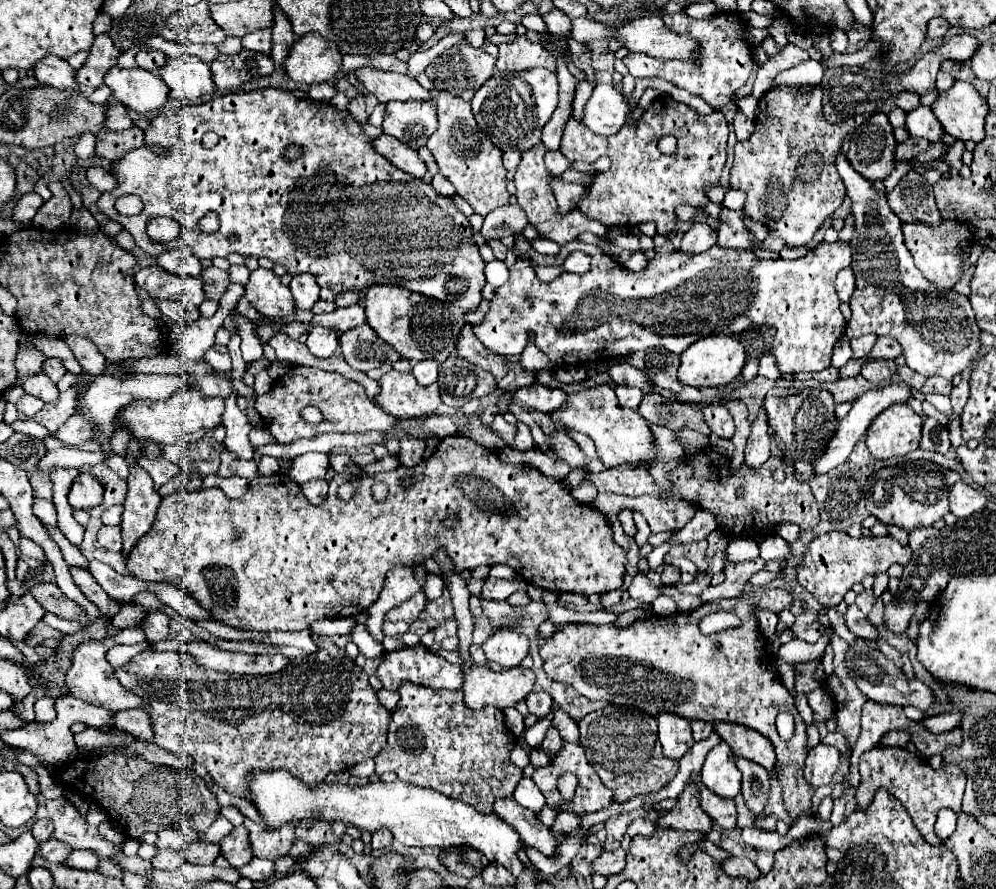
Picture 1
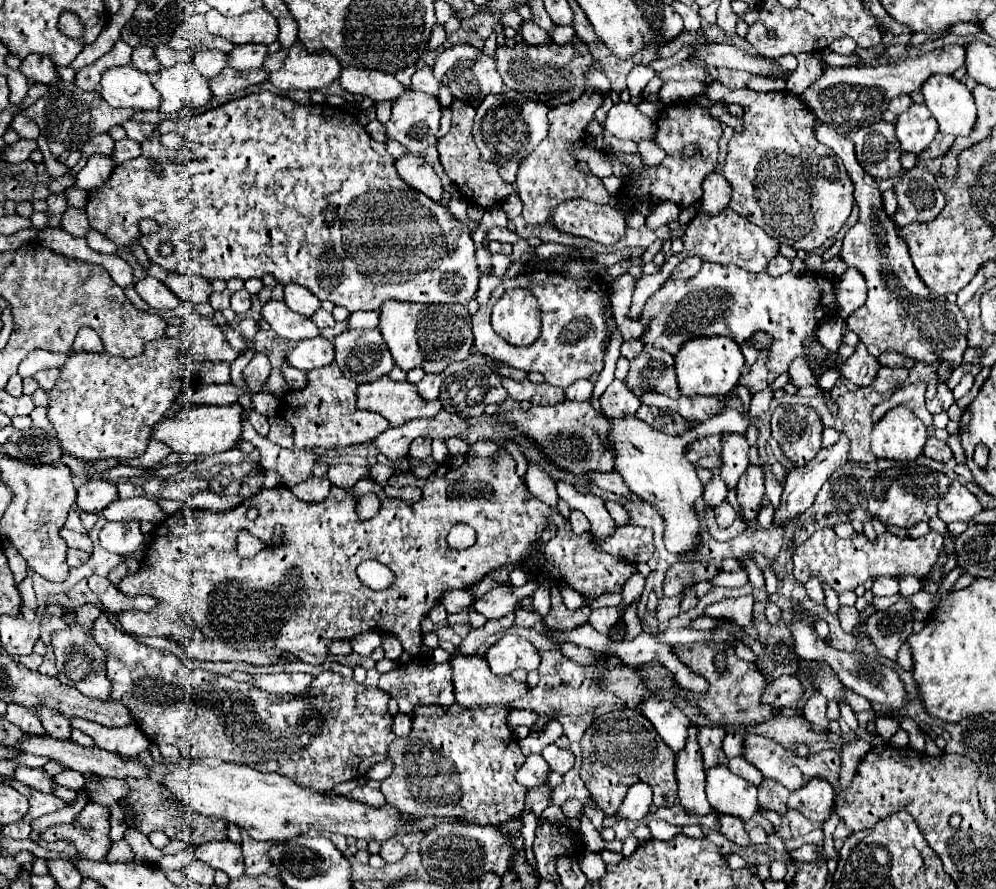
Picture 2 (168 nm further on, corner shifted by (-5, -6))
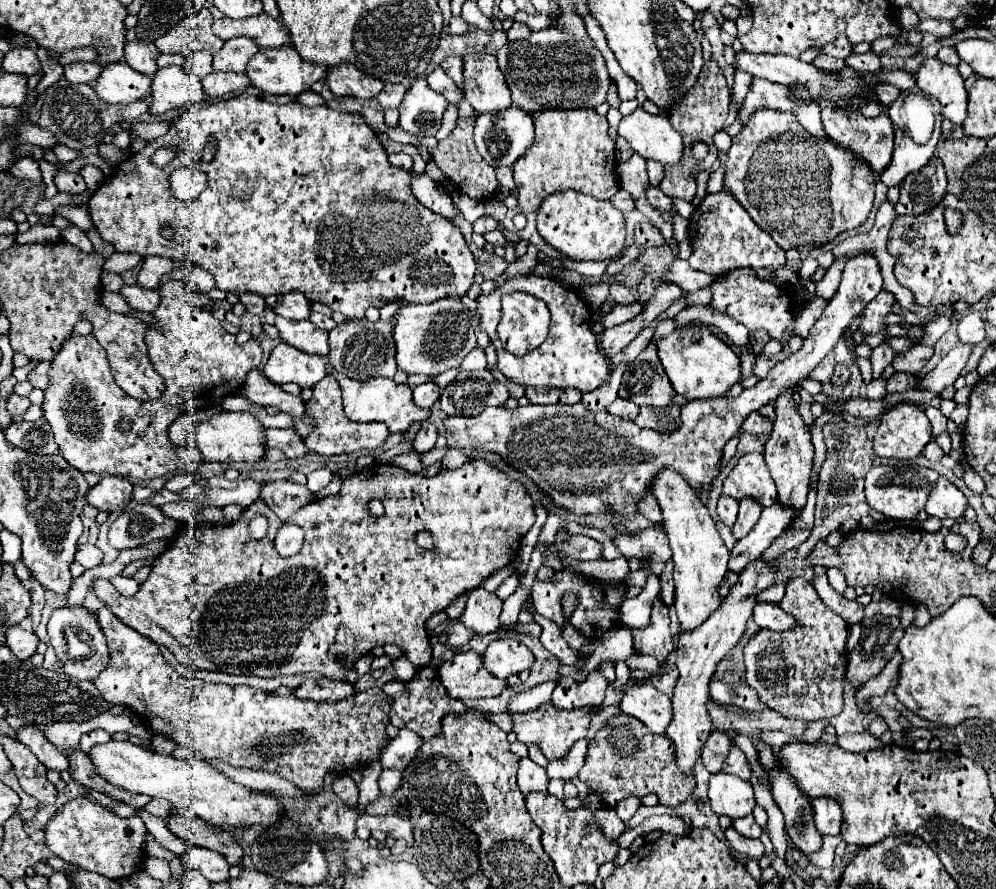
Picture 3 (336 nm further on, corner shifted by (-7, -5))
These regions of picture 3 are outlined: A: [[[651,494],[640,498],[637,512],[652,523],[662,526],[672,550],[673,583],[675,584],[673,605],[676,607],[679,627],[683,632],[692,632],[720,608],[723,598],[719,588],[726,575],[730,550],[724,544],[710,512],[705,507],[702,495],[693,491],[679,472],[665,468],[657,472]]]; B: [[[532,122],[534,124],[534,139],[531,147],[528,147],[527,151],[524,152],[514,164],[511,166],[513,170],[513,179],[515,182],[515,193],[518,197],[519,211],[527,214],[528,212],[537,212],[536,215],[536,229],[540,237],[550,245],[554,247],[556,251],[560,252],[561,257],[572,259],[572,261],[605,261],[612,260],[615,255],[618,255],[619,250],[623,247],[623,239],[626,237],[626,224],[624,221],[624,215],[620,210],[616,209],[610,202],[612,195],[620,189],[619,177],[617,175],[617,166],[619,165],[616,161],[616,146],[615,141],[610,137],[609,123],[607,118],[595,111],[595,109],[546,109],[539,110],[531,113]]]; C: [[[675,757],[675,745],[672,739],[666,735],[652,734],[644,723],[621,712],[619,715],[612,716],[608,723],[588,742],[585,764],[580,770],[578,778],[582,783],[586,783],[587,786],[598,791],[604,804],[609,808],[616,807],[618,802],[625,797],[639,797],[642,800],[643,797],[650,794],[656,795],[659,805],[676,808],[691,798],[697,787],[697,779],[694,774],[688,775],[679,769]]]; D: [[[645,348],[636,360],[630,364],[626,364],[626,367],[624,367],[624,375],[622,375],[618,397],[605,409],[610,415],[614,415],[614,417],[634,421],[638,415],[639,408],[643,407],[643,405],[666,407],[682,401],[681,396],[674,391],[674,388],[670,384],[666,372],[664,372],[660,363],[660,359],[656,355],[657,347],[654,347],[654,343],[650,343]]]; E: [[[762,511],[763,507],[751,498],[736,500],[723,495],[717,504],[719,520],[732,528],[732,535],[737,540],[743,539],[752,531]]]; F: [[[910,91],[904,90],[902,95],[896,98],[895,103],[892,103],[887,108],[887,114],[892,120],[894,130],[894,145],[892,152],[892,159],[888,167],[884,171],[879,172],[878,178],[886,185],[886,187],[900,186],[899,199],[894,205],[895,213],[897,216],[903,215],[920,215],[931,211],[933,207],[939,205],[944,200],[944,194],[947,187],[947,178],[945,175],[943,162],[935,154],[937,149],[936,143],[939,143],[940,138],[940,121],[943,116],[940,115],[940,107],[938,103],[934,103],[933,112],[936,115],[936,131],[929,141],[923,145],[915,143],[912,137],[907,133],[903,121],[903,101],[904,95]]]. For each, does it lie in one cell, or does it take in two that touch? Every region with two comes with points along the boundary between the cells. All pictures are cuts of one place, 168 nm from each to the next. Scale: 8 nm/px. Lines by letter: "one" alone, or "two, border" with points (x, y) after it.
A: two, border (651, 494), (659, 505), (662, 515), (661, 525)
B: two, border (609, 200), (598, 199), (579, 190), (559, 190), (552, 192), (539, 205), (537, 212)
C: one
D: two, border (618, 397), (627, 398), (639, 407)
E: two, border (739, 500), (737, 515), (732, 527)
F: two, border (934, 155), (922, 168), (909, 173), (900, 185)

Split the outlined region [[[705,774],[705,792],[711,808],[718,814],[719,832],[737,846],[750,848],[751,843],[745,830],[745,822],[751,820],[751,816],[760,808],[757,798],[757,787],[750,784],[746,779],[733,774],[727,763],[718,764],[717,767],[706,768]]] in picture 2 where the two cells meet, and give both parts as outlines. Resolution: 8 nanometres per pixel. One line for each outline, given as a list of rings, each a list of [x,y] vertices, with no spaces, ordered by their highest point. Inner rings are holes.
[[[727,763],[706,768],[708,802],[713,811],[723,815],[738,816],[744,823],[760,808],[757,787],[733,774]]]
[[[717,813],[719,822],[719,832],[729,841],[734,842],[737,846],[750,848],[750,839],[745,830],[745,823],[738,816],[723,815]]]

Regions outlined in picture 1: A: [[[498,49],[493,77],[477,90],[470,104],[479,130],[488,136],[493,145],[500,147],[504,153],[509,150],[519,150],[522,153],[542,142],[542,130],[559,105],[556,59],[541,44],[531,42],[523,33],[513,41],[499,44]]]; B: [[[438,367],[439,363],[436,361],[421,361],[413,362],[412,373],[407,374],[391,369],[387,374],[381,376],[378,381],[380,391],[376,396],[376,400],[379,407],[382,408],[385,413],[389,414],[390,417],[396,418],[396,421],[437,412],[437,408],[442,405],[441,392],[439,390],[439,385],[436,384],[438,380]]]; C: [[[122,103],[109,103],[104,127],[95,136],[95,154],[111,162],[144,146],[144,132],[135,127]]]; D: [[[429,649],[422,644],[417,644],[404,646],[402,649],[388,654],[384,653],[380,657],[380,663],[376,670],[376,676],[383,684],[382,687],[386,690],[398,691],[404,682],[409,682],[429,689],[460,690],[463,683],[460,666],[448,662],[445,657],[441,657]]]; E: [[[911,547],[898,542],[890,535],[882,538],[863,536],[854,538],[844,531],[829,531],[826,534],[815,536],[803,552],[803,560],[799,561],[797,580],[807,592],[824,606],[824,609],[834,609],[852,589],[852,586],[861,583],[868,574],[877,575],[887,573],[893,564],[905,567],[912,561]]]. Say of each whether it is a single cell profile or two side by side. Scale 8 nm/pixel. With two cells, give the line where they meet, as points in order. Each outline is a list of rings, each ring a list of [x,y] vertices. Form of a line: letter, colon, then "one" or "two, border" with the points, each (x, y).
A: two, border (496, 69), (507, 72), (520, 72), (540, 66), (555, 74)
B: two, border (412, 373), (412, 376), (421, 385), (435, 383)
C: two, border (133, 124), (131, 127), (121, 130), (111, 130), (103, 127)
D: one
E: one

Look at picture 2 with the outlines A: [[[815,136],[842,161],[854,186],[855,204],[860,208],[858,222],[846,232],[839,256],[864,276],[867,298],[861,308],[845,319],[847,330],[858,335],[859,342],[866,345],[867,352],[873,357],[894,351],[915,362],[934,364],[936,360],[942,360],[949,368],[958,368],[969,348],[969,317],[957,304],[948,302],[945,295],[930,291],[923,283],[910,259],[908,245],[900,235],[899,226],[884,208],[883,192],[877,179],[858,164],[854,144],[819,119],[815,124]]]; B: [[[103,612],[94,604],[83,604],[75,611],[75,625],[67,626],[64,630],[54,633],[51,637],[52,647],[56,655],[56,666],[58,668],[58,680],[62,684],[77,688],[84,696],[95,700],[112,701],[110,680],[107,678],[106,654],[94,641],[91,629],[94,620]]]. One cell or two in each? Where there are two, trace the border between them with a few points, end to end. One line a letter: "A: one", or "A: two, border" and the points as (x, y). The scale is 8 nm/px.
A: one
B: one

